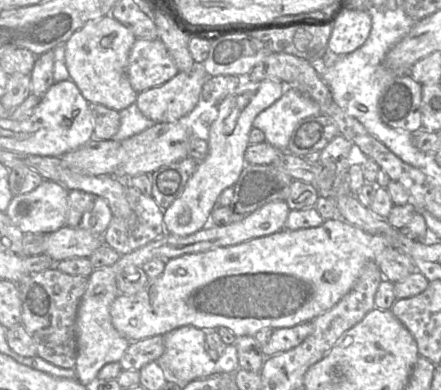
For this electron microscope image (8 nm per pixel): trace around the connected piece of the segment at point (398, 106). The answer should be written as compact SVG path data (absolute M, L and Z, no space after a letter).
M409 73L398 75L379 99L381 120L395 129L417 133L422 129L422 84Z

